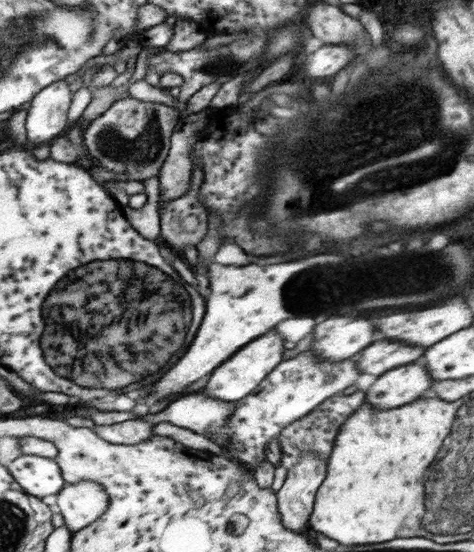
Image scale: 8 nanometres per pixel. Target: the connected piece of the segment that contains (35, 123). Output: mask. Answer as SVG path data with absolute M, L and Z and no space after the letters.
M59 80L39 92L30 101L32 106L29 108L26 126L31 142L34 144L51 143L54 139L63 135L62 133L67 129L67 125L70 125L67 119L69 119L69 107L71 107L71 101L73 101L71 97L73 97L73 92L71 92L69 83Z

